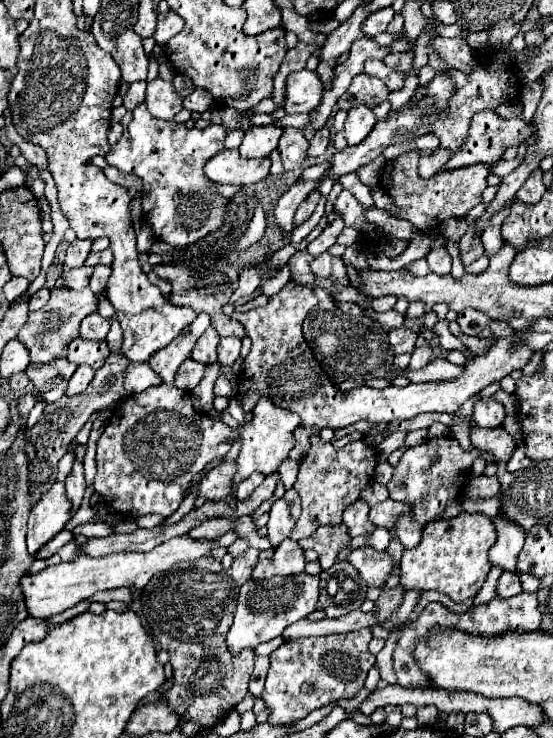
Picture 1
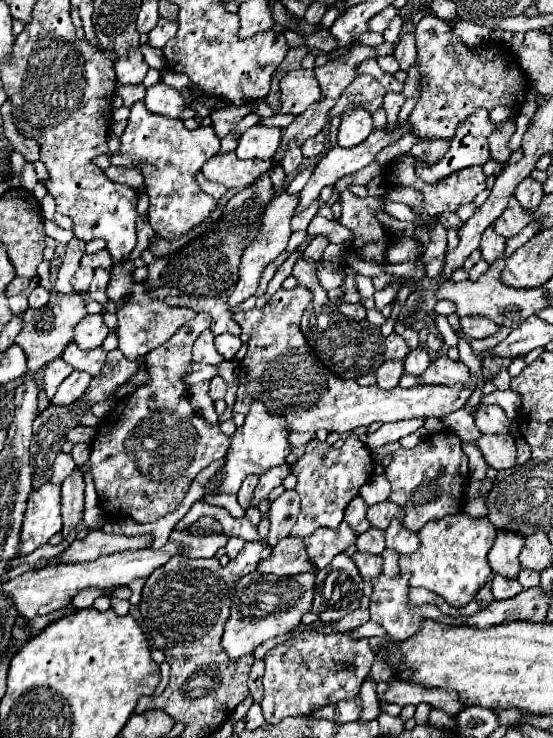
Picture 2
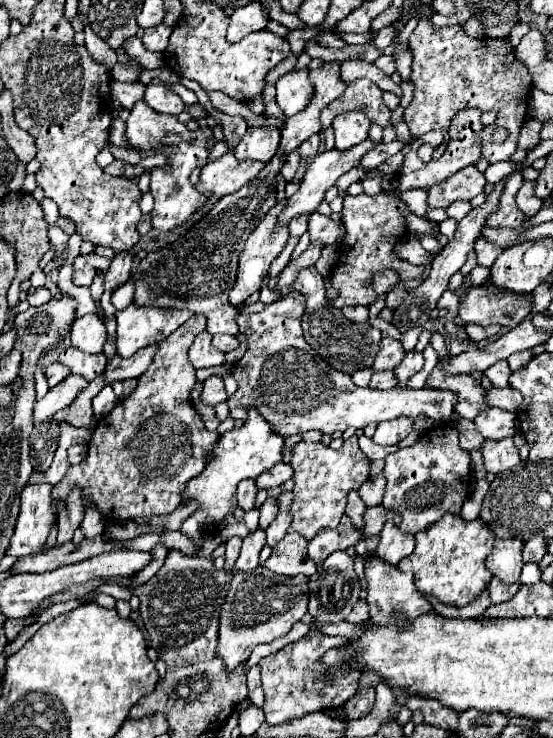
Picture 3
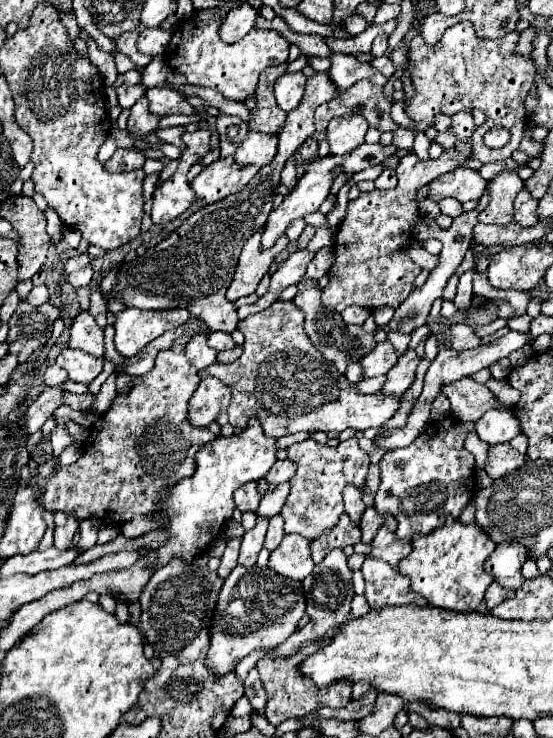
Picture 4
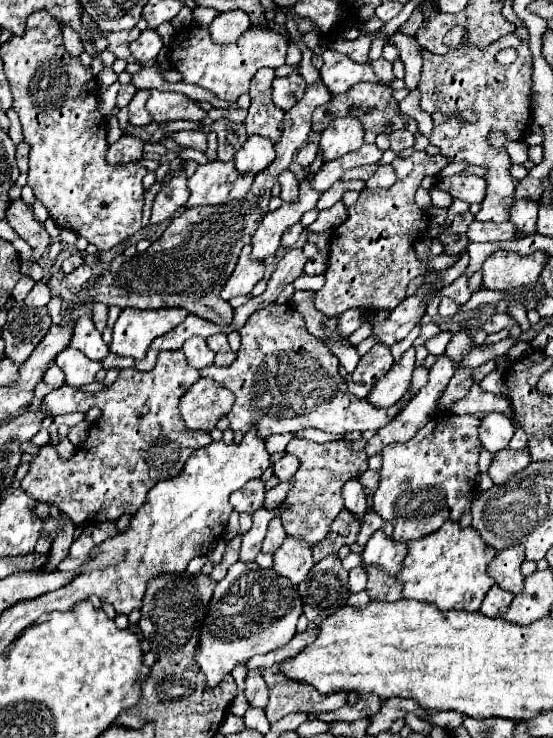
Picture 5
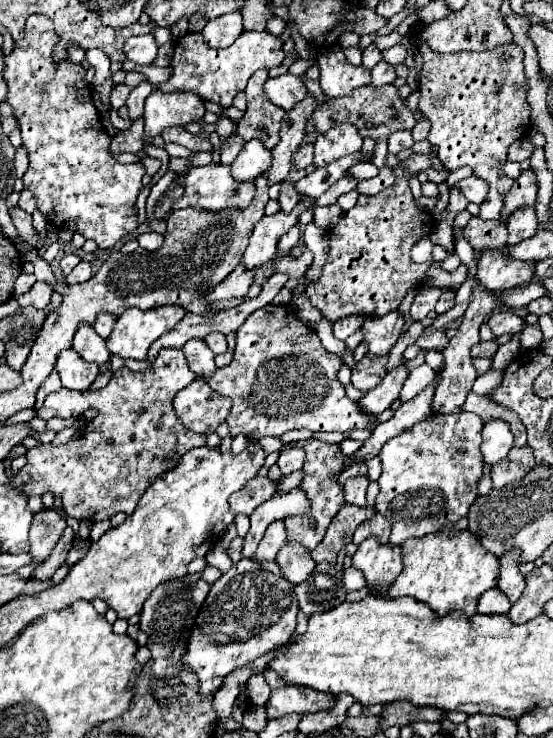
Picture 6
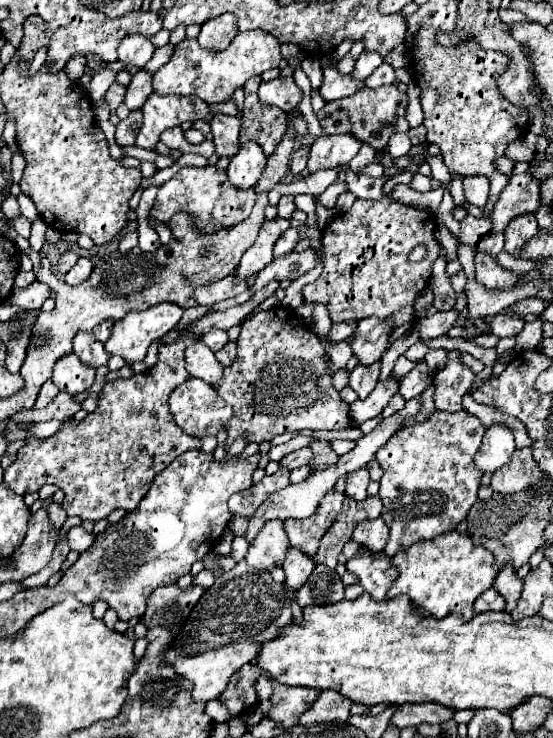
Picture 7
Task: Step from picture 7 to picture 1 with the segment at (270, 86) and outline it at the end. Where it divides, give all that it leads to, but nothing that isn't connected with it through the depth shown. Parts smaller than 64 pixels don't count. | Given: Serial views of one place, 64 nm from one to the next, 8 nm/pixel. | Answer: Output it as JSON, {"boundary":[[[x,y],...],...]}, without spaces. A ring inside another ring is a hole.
{"boundary":[[[306,68],[300,72],[292,72],[286,78],[286,98],[282,108],[286,110],[286,114],[310,112],[312,108],[318,106],[322,92],[324,86],[316,72],[310,72]]]}

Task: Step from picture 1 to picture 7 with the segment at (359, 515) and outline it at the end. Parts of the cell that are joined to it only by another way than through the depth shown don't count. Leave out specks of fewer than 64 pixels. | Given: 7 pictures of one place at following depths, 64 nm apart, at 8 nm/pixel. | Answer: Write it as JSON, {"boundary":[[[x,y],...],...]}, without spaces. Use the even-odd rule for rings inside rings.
{"boundary":[[[368,466],[348,472],[348,480],[346,480],[346,494],[352,496],[354,500],[364,500],[366,498],[366,488],[370,482],[370,474],[368,474]]]}

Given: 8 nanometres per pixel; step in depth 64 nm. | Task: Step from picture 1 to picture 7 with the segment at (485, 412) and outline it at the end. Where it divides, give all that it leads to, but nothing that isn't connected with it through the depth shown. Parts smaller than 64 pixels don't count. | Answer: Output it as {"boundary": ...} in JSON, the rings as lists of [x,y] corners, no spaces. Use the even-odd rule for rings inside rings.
{"boundary":[[[492,426],[486,430],[482,446],[474,456],[476,468],[480,468],[484,474],[494,474],[496,470],[504,468],[504,464],[508,464],[514,450],[516,446],[512,432],[506,426]]]}

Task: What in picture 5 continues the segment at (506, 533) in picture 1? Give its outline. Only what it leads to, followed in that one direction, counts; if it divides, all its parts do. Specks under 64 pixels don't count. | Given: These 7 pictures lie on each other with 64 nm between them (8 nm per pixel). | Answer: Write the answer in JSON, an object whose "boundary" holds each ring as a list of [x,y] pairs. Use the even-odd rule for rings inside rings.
{"boundary":[[[512,546],[502,552],[496,552],[492,564],[488,566],[488,572],[502,590],[508,590],[516,596],[524,588],[524,576],[520,574],[522,562],[524,562],[524,546]]]}

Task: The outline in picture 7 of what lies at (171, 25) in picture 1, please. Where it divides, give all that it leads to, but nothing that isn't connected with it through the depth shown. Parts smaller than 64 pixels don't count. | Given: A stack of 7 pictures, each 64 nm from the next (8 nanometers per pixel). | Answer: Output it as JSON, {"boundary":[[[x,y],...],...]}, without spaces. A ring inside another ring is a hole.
{"boundary":[[[128,36],[120,42],[118,46],[118,62],[122,62],[126,68],[136,66],[136,68],[144,68],[146,62],[152,58],[154,54],[154,46],[148,38],[144,36]]]}

